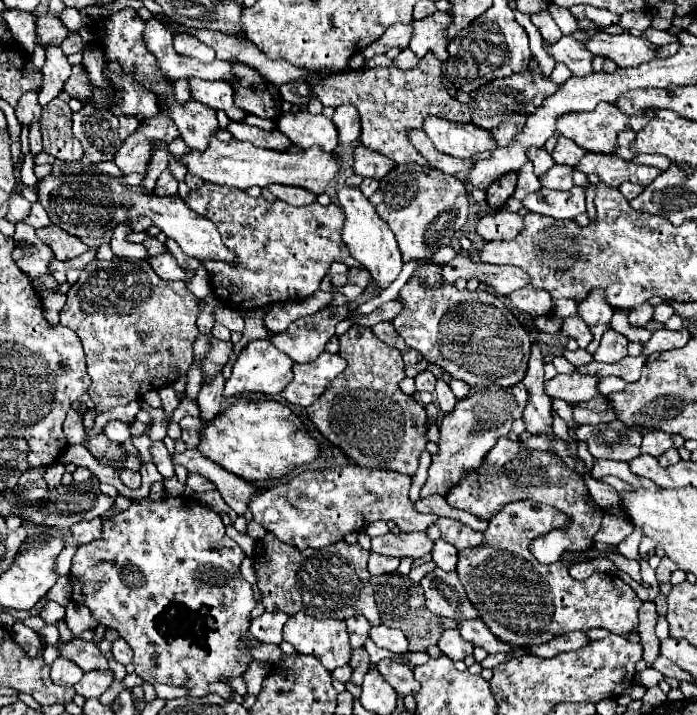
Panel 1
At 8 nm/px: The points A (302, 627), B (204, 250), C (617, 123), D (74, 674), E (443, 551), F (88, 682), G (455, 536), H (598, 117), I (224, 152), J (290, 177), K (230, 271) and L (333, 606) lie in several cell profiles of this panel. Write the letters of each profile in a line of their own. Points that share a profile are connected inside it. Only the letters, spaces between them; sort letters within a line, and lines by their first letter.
A
B
C H
D
E
F
G
I J
K
L

